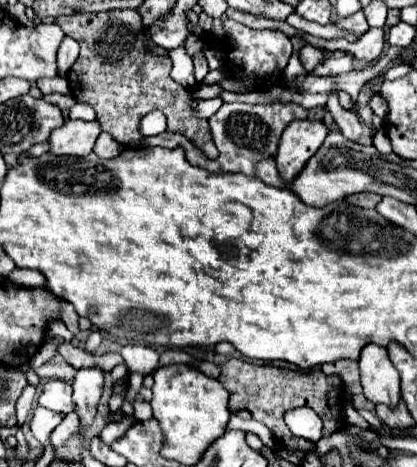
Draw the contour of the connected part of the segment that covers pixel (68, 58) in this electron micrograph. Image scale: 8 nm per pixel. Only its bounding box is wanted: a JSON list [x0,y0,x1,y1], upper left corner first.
[58,37,78,77]

